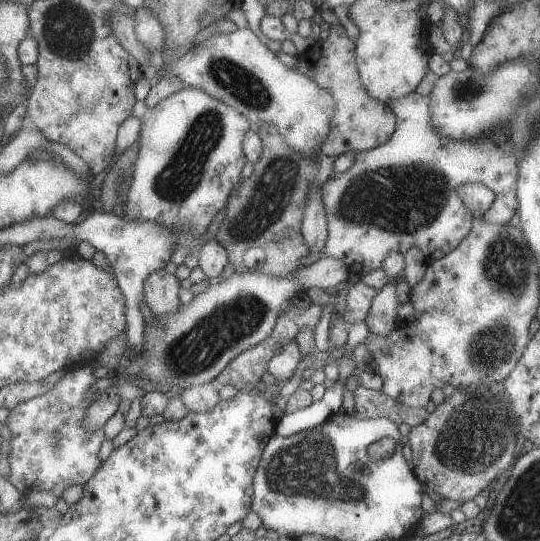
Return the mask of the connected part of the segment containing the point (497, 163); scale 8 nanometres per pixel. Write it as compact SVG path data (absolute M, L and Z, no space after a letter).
M410 92L407 96L403 96L403 98L391 100L389 107L395 115L395 128L393 134L387 139L387 142L369 150L363 150L361 147L356 151L353 163L347 170L333 174L331 178L328 178L320 186L321 202L323 202L323 210L325 210L326 218L326 241L322 256L341 260L354 275L361 275L367 271L379 269L387 254L397 252L397 254L404 255L405 252L413 246L418 248L425 256L425 263L428 260L441 258L444 254L451 252L451 250L459 244L459 241L469 232L474 221L471 212L463 205L461 199L455 192L457 186L477 182L493 192L494 200L491 206L483 212L482 216L483 220L487 223L499 225L508 224L511 221L511 216L517 212L518 208L516 197L517 165L515 148L513 148L512 144L509 144L509 140L505 140L505 136L501 136L501 132L493 132L491 136L489 136L489 134L487 134L487 136L483 134L483 136L477 138L477 140L471 140L471 138L469 138L469 140L449 140L449 138L441 136L437 130L433 130L433 124L429 122L429 96L421 96L415 92Z

